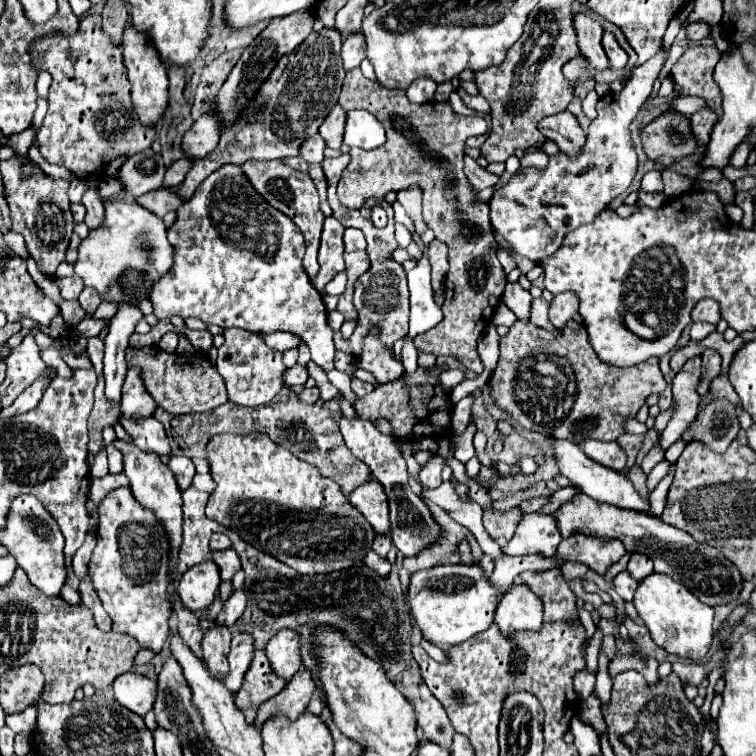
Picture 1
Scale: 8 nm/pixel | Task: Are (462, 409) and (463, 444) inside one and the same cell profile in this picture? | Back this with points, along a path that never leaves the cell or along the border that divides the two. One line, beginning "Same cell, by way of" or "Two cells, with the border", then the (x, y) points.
Two cells, with the border (452, 437), (464, 434), (466, 428), (468, 428), (471, 415)

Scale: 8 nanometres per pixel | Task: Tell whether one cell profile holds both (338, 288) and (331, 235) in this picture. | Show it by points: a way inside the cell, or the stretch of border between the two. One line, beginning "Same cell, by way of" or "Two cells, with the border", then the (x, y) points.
Two cells, with the border (322, 293), (324, 286), (326, 286), (326, 284), (328, 284), (328, 282), (330, 282), (332, 278), (335, 278), (340, 272), (345, 271)

